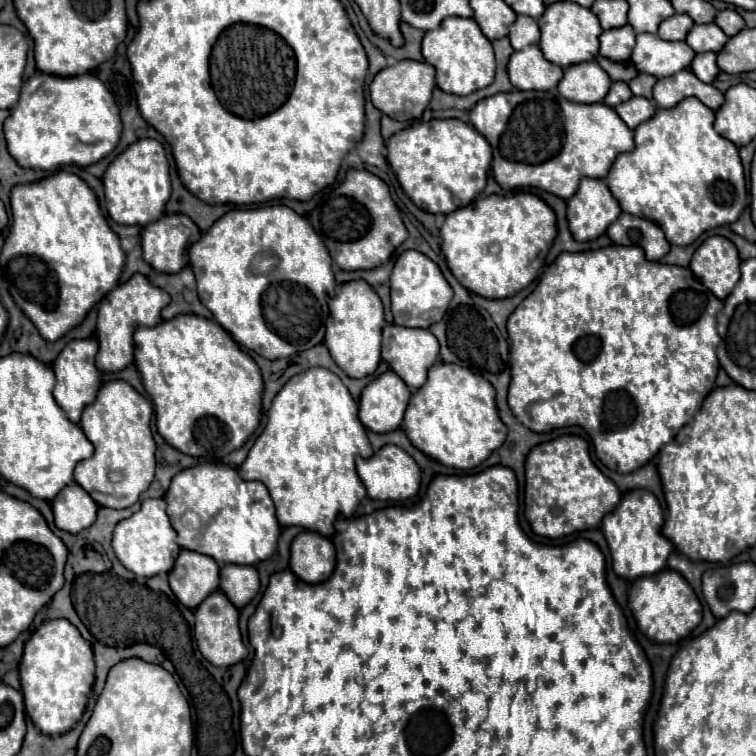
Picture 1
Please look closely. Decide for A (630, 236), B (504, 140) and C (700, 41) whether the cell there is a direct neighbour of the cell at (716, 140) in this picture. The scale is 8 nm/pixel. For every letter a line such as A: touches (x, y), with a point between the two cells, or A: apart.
A: touches (652, 222)
B: touches (622, 152)
C: apart

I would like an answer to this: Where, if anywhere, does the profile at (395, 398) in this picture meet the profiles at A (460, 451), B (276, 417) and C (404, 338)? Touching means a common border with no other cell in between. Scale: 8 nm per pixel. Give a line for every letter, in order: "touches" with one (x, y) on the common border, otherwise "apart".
A: touches (405, 409)
B: touches (359, 418)
C: touches (402, 379)

